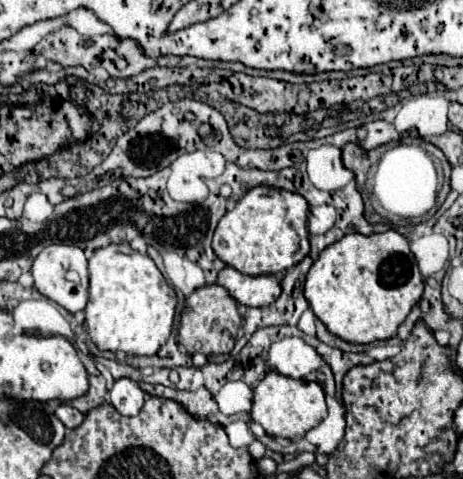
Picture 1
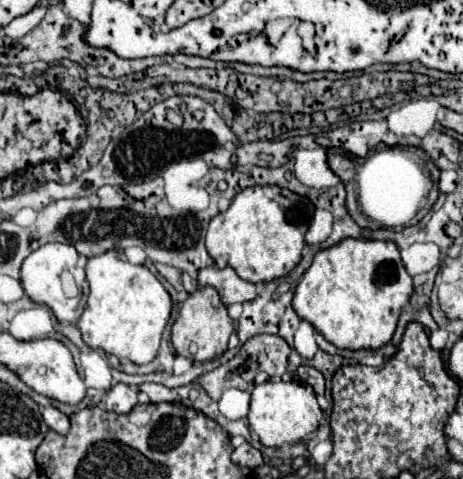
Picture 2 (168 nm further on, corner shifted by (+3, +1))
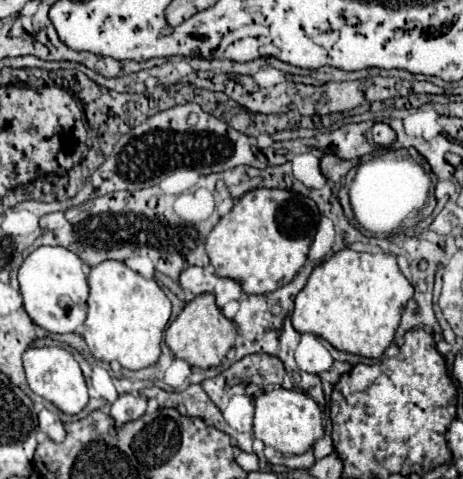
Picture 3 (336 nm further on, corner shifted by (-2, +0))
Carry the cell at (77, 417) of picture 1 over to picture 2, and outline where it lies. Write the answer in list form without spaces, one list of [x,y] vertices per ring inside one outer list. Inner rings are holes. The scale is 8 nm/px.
[[[45,407],[45,409],[41,411],[41,415],[43,415],[47,427],[53,429],[55,433],[65,435],[65,433],[69,431],[69,417],[63,415],[59,409],[55,409],[55,407]]]

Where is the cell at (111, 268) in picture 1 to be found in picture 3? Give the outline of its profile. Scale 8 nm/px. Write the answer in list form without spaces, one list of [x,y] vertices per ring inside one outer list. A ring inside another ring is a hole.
[[[104,260],[88,274],[90,298],[82,336],[96,360],[118,360],[124,368],[140,370],[156,364],[166,324],[170,320],[170,300],[154,278],[144,278],[124,262]]]

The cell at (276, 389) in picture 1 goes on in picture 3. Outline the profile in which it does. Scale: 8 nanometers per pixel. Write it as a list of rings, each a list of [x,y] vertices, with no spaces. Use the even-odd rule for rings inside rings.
[[[276,388],[270,392],[262,392],[254,404],[256,404],[253,418],[254,438],[262,440],[264,446],[272,446],[282,454],[304,454],[324,434],[322,410],[310,396],[306,396],[298,388],[292,390]]]

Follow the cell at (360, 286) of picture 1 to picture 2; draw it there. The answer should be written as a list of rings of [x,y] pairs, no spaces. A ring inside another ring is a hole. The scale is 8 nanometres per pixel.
[[[343,239],[339,245],[315,255],[297,285],[293,309],[299,319],[309,321],[339,349],[379,349],[391,341],[399,313],[411,293],[413,281],[401,263],[395,243]]]

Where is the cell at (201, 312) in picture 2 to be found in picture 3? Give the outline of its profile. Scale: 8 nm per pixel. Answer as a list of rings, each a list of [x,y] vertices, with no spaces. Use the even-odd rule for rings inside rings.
[[[200,294],[192,302],[188,302],[182,314],[166,328],[166,344],[176,354],[176,358],[186,360],[190,366],[212,368],[218,366],[228,350],[234,346],[236,328],[232,320],[228,320],[222,310],[216,306],[216,298],[212,294]]]

